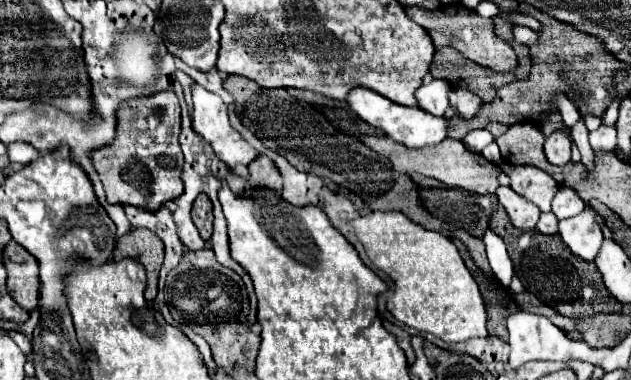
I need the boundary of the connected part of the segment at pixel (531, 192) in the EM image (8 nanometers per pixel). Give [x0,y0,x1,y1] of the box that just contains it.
[502,165,558,213]

